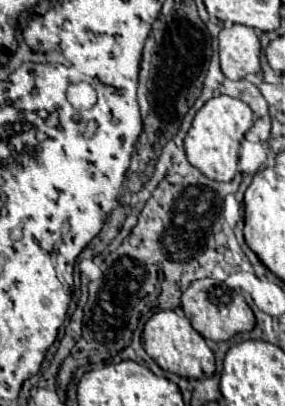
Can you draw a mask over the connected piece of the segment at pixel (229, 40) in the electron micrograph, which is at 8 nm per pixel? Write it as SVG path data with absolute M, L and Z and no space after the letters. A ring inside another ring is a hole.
M231 25L219 33L221 71L229 79L243 79L247 73L259 73L261 41L251 27Z

